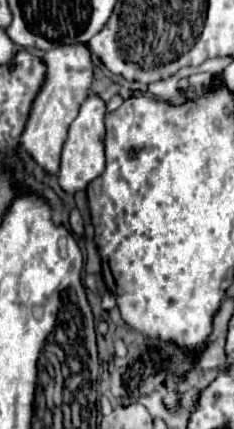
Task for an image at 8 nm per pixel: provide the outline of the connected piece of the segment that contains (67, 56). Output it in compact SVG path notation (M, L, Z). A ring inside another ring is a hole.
M58 46L54 50L48 50L42 56L42 62L46 64L46 78L38 96L32 102L20 142L22 148L46 174L56 174L60 166L60 150L66 140L68 126L78 116L80 104L88 96L88 88L92 82L92 60L88 46Z

